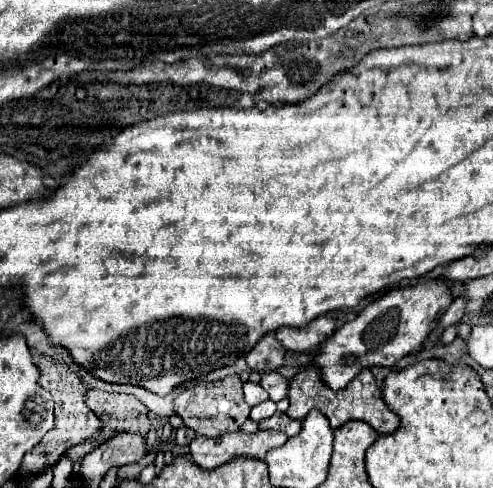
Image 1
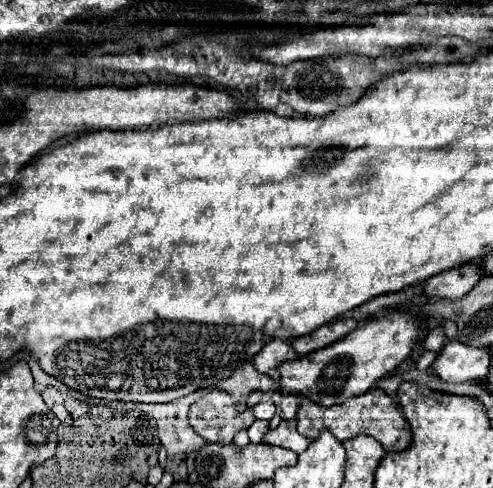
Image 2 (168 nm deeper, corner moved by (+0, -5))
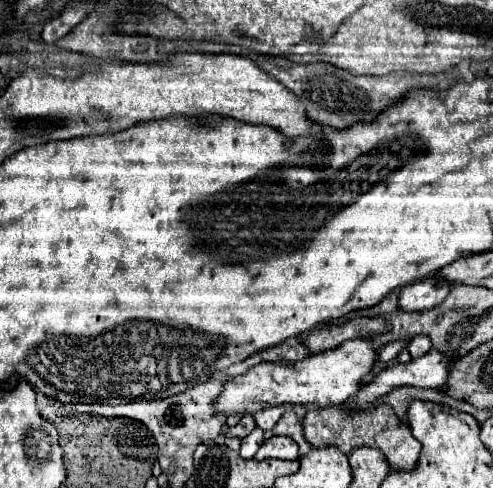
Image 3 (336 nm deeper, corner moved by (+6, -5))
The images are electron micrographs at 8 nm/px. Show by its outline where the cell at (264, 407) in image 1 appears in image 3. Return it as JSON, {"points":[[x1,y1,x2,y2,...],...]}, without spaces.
{"points":[[256,427,256,429,246,437,246,439,242,439,240,455,242,455,244,459,252,459,254,453,258,451,258,447,262,445,262,441,264,441,264,431,262,431,260,427]]}

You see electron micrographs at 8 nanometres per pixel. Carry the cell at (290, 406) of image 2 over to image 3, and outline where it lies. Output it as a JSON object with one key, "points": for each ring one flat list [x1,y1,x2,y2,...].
{"points":[[294,407,286,409,286,415,282,415,282,419,278,421,278,427,274,427,272,433,274,435,288,435,288,437,292,437,300,445,300,455,310,451,310,443,304,439,302,425,300,425,300,419,296,417]]}

